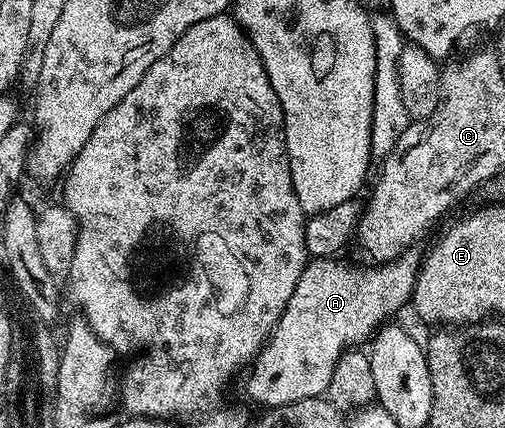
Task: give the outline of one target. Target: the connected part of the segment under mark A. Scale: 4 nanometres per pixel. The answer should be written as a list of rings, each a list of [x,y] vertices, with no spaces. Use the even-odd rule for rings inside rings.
[[[410,248],[388,262],[370,265],[370,270],[356,270],[337,262],[341,260],[336,257],[306,261],[283,316],[279,316],[269,339],[244,375],[246,396],[261,408],[322,397],[345,350],[368,343],[392,319],[389,317],[412,299],[422,260],[417,252]]]

